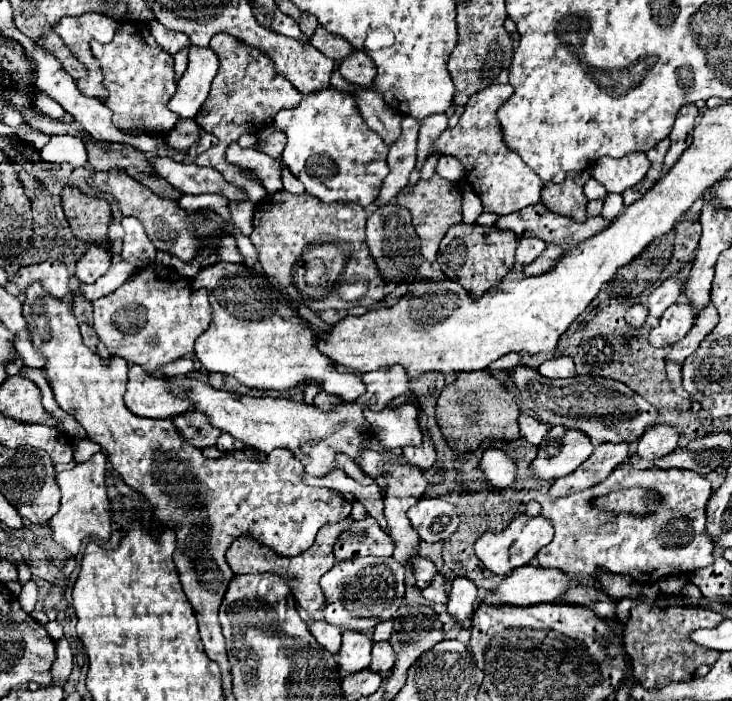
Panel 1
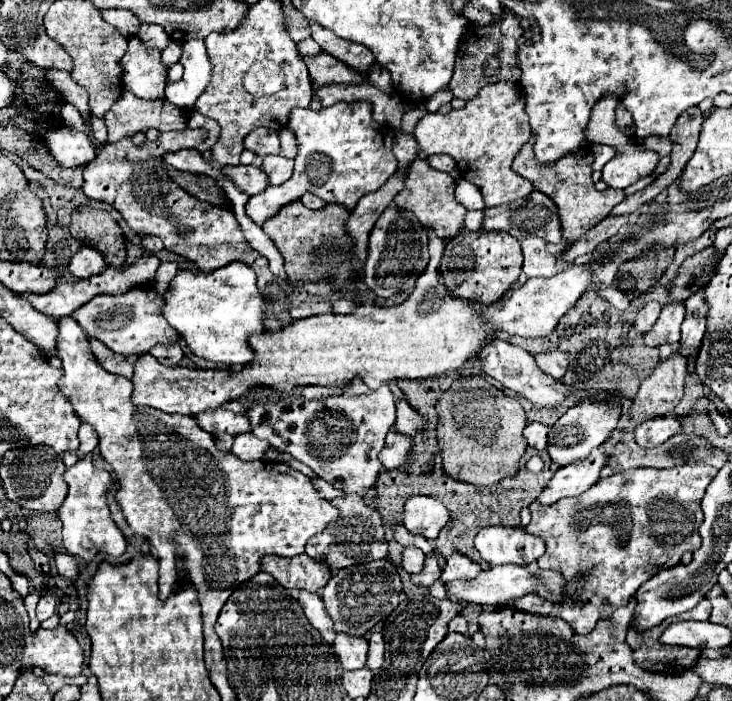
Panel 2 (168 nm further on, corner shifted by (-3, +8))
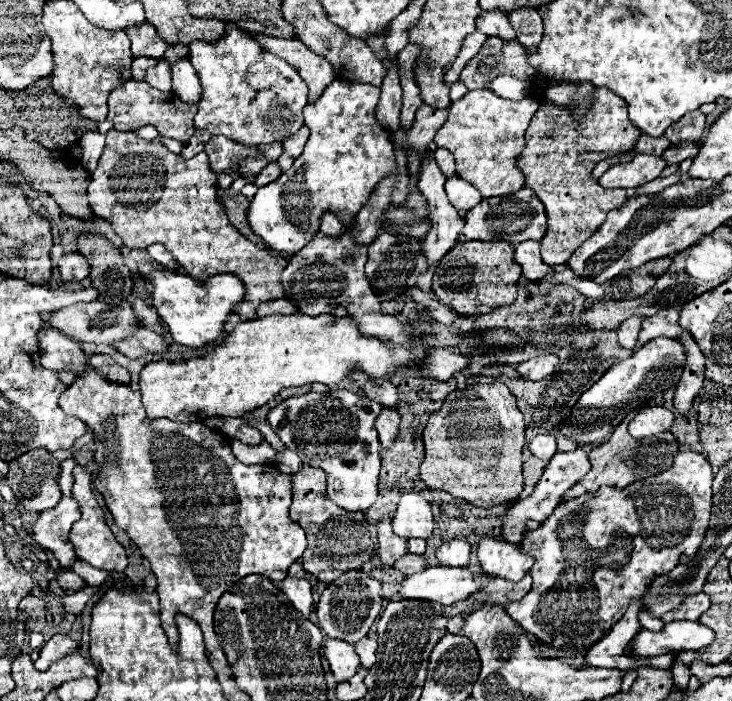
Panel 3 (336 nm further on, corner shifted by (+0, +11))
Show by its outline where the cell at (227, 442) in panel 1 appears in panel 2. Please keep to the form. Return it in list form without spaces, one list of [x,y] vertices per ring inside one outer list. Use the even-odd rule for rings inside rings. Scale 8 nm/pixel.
[[[240,433],[240,435],[234,435],[232,453],[238,455],[240,459],[244,459],[244,461],[256,461],[256,459],[262,459],[262,455],[268,447],[270,447],[268,443],[254,439],[252,433]]]

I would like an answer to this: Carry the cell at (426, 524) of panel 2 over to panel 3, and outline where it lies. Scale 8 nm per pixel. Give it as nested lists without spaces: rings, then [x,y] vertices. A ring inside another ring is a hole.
[[[417,492],[401,494],[399,508],[393,516],[393,530],[399,538],[431,538],[435,528],[431,504]]]

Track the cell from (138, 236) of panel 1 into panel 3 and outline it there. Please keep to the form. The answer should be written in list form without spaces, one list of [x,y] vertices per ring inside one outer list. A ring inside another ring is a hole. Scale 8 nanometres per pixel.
[[[155,244],[155,248],[151,246],[147,252],[149,252],[149,256],[155,258],[159,264],[167,266],[169,270],[177,270],[177,262],[175,262],[175,258],[173,258],[171,252],[167,252],[165,248],[157,248],[157,244]]]

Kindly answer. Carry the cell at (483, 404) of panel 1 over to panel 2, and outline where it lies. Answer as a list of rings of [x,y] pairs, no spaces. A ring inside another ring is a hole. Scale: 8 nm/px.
[[[468,375],[458,377],[452,387],[442,393],[436,411],[440,415],[436,437],[442,451],[444,471],[450,477],[474,485],[492,485],[518,473],[520,457],[528,445],[522,435],[526,415],[520,401],[508,397],[484,377]]]

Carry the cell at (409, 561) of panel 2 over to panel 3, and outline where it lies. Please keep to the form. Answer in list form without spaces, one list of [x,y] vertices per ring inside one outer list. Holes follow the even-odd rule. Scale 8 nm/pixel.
[[[383,518],[377,528],[377,558],[385,566],[393,566],[403,554],[407,554],[407,542],[399,540],[391,528],[391,518]]]

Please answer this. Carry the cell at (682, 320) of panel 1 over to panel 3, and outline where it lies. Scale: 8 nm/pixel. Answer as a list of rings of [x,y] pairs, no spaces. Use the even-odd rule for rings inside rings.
[[[663,308],[655,316],[643,320],[641,330],[639,330],[639,344],[645,344],[647,340],[661,334],[667,338],[675,338],[679,332],[677,318],[679,318],[679,312],[675,308]]]

